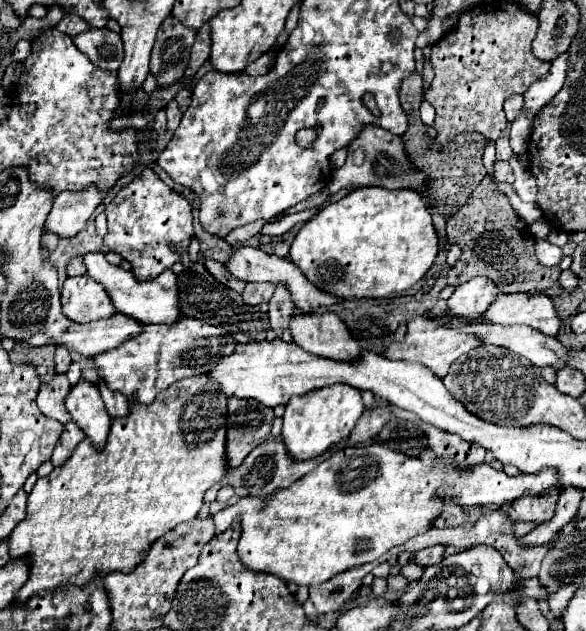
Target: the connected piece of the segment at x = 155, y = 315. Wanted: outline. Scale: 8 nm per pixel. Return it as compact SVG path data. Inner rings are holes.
M100 251L84 253L84 265L86 265L86 275L96 279L102 287L106 287L114 307L120 313L130 315L132 319L140 319L140 323L174 323L180 317L178 287L176 287L176 275L172 273L172 269L164 271L156 279L140 281L130 271L124 271L122 267L108 263L106 255Z

